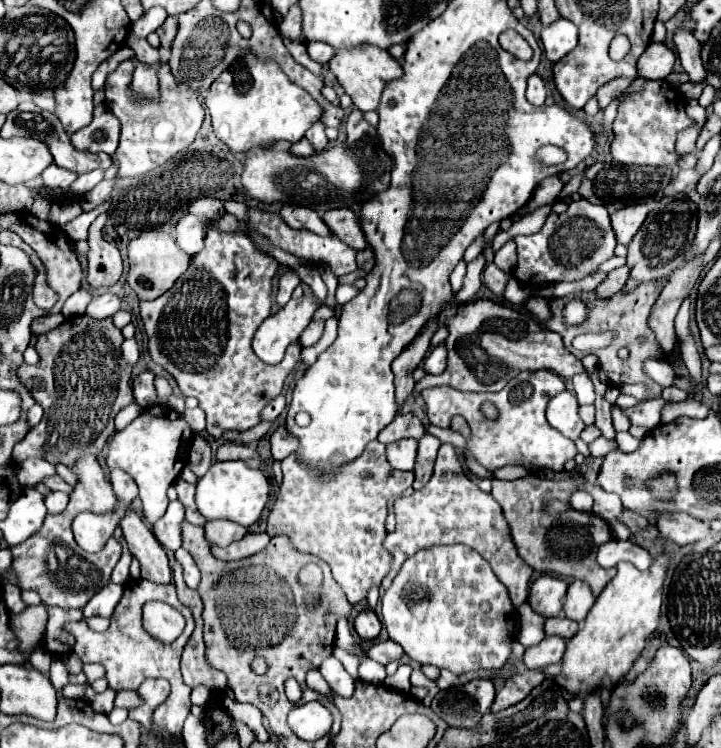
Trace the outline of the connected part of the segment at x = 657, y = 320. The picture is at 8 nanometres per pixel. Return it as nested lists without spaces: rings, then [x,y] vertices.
[[[701,254],[689,258],[681,268],[677,268],[671,276],[667,286],[663,288],[653,312],[651,312],[651,322],[649,326],[653,328],[659,344],[663,346],[663,350],[667,350],[669,354],[675,352],[677,348],[677,338],[675,338],[675,328],[673,328],[673,320],[675,314],[683,302],[683,298],[691,292],[691,288],[695,286],[699,274],[703,270],[703,258]]]

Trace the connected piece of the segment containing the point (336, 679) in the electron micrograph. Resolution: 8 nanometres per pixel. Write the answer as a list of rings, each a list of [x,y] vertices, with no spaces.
[[[331,654],[329,658],[323,660],[319,672],[323,674],[323,678],[327,680],[327,684],[333,688],[333,692],[337,692],[343,698],[349,698],[355,690],[355,680],[345,672],[343,664],[339,664],[339,660],[335,660],[335,656]]]

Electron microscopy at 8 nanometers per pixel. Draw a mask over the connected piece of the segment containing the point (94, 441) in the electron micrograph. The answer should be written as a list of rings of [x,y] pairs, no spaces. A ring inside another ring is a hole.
[[[87,314],[71,316],[55,330],[47,332],[45,336],[39,336],[37,346],[35,346],[41,356],[39,364],[35,364],[35,366],[21,364],[21,368],[17,372],[19,372],[21,380],[25,380],[25,378],[41,380],[39,388],[33,386],[33,380],[27,380],[23,384],[29,388],[33,400],[37,400],[43,406],[43,418],[35,428],[29,430],[29,434],[21,442],[15,444],[15,448],[13,448],[15,462],[23,462],[25,458],[31,458],[31,456],[41,456],[51,464],[61,462],[61,464],[71,466],[77,458],[81,458],[85,454],[97,456],[103,450],[107,438],[115,432],[113,420],[115,420],[117,412],[133,402],[133,392],[131,392],[133,366],[127,360],[123,360],[123,356],[121,356],[123,340],[125,338],[123,338],[121,330],[113,324],[111,318],[95,320]]]

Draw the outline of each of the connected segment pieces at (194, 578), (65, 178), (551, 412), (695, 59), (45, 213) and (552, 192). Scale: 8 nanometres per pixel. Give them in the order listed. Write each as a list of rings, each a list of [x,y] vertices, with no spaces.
[[[179,548],[175,552],[175,560],[183,566],[183,576],[185,576],[185,582],[189,588],[197,588],[199,586],[199,580],[201,580],[201,574],[199,574],[199,568],[195,564],[195,560],[191,558],[191,554],[187,554],[187,550]]]
[[[51,164],[49,168],[43,170],[41,178],[43,178],[47,188],[69,188],[77,180],[77,174],[75,172],[67,172],[67,170]]]
[[[563,390],[559,392],[557,396],[553,396],[549,400],[549,406],[547,406],[547,420],[549,424],[559,430],[563,436],[571,438],[571,440],[577,440],[581,430],[585,428],[585,424],[581,422],[579,414],[577,414],[577,398],[575,394]]]
[[[677,26],[673,34],[673,42],[681,60],[683,70],[689,74],[691,82],[703,82],[705,80],[705,68],[701,64],[701,44],[695,40],[691,28],[687,26]]]
[[[37,196],[35,202],[33,202],[31,212],[39,220],[49,220],[49,216],[51,216],[51,202],[45,196]]]
[[[551,176],[551,178],[543,180],[539,184],[539,188],[535,190],[535,196],[531,196],[531,200],[527,202],[529,212],[533,212],[535,208],[539,208],[543,204],[551,204],[557,198],[557,194],[561,192],[561,188],[563,188],[563,184],[561,184],[559,176]]]

